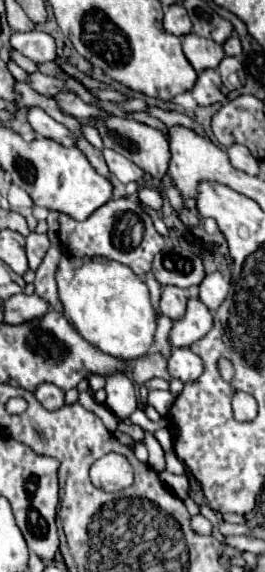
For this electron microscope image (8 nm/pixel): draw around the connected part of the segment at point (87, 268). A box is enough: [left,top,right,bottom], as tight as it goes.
[56,255,158,361]

